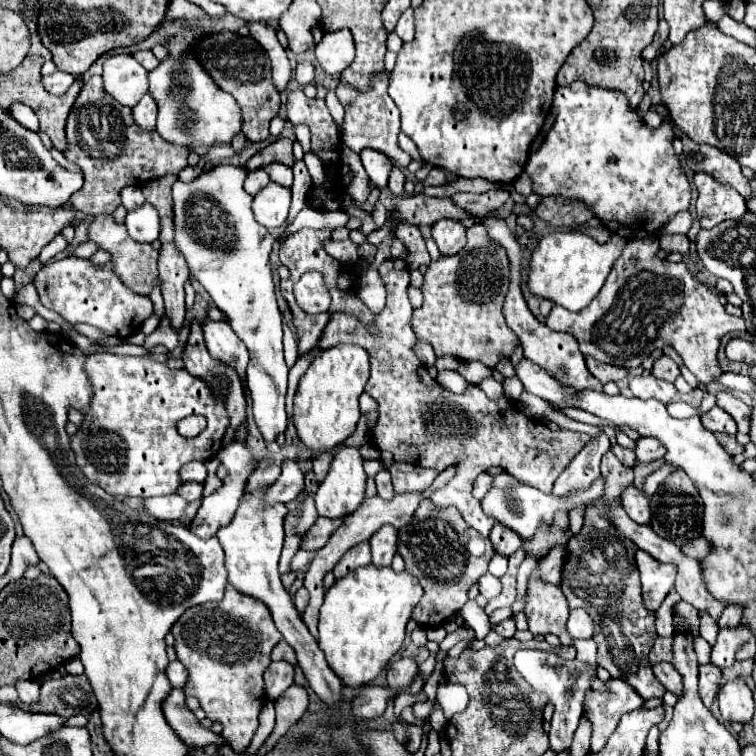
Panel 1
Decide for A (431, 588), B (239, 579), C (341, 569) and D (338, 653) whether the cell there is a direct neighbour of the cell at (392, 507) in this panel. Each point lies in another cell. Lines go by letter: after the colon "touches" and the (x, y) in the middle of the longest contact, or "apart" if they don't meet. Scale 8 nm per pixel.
A: touches (412, 515)
B: touches (307, 627)
C: touches (348, 550)
D: touches (319, 616)

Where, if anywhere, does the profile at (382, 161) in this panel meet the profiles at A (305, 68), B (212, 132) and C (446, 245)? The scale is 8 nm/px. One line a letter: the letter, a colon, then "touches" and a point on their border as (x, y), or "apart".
A: apart
B: apart
C: apart

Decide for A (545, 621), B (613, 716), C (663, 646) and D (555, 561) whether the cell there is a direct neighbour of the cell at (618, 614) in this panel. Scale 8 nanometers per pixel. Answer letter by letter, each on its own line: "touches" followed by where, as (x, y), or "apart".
A: touches (564, 596)
B: touches (631, 685)
C: touches (649, 652)
D: touches (563, 564)

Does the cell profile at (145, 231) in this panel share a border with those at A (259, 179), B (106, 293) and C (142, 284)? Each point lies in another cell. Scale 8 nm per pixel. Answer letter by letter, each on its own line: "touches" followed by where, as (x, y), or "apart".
A: apart
B: apart
C: touches (132, 237)

